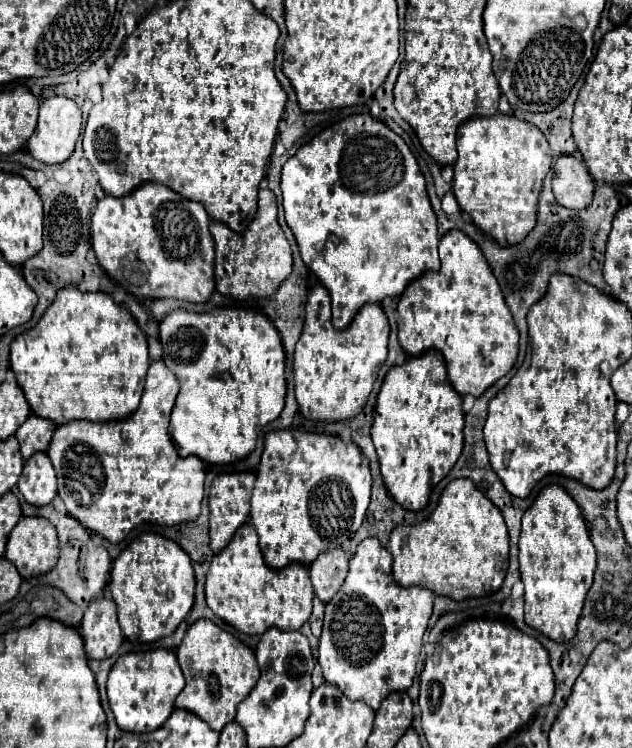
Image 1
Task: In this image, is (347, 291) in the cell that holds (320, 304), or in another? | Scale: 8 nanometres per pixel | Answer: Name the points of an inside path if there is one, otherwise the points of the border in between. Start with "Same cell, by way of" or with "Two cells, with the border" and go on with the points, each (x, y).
Two cells, with the border (320, 283), (323, 284), (323, 286), (329, 291), (331, 297), (331, 320), (336, 328)

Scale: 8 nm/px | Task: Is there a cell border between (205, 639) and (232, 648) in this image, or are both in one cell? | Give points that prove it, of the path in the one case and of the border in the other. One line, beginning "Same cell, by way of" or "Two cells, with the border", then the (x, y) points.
Same cell, by way of (220, 645)

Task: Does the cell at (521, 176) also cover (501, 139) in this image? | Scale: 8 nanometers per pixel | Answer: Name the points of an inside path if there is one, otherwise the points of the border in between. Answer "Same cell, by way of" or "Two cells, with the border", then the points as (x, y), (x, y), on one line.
Same cell, by way of (521, 175)

